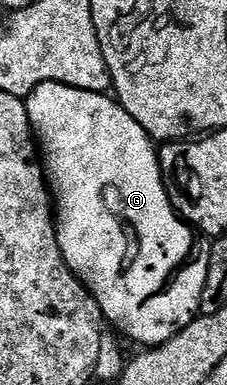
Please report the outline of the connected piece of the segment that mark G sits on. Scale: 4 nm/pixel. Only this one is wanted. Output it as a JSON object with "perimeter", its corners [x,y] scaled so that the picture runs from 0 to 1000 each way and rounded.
{"perimeter":[[[198,216],[159,229],[137,247],[110,249],[106,265],[132,306],[132,338],[150,343],[159,379],[176,395],[176,421],[229,509],[264,657],[300,699],[392,751],[396,769],[427,782],[436,803],[449,805],[454,831],[480,847],[489,839],[507,849],[498,852],[507,862],[542,860],[581,888],[626,891],[608,896],[630,904],[696,901],[722,886],[775,875],[793,855],[846,844],[846,834],[881,816],[881,771],[899,761],[899,730],[916,730],[930,634],[749,530],[749,514],[722,491],[714,442],[696,426],[696,397],[661,353],[515,262],[445,236],[374,236],[278,216]]]}

